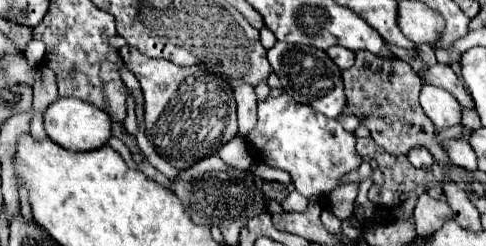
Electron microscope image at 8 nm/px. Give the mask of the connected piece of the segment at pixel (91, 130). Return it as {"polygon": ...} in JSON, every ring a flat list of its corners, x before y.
{"polygon":[[65,97,65,99,53,101,45,109,43,119,45,119,47,137,51,141,59,143,65,149,71,149,71,151,93,151,93,149,101,147,111,137,111,119,109,119,109,115,103,109,95,107,93,103,81,101,77,97]]}

